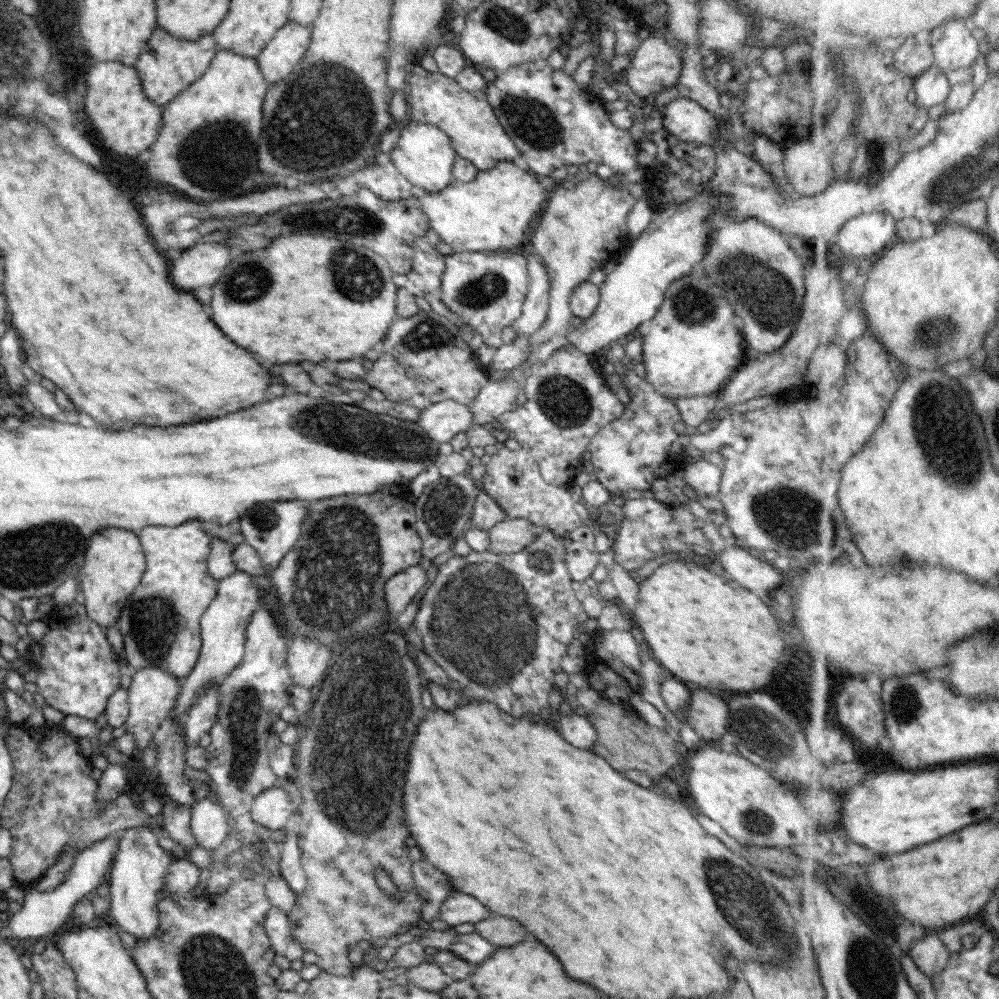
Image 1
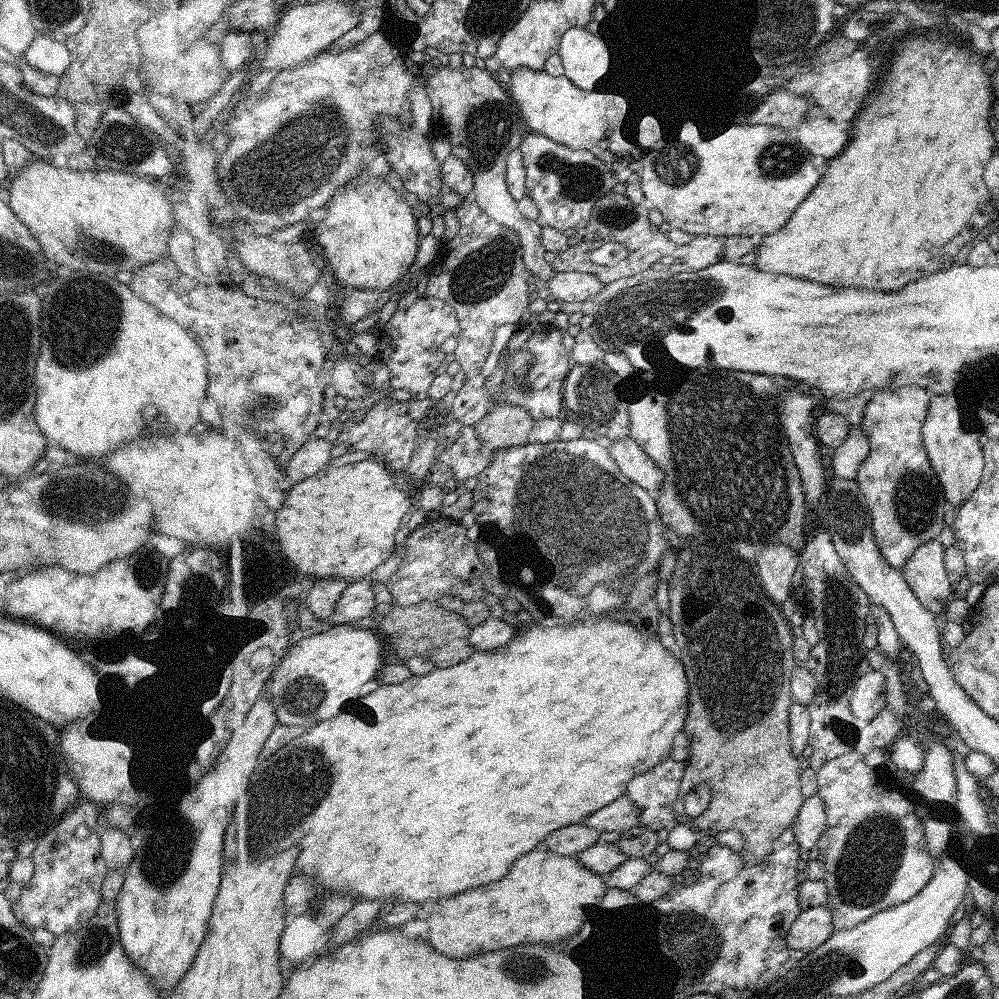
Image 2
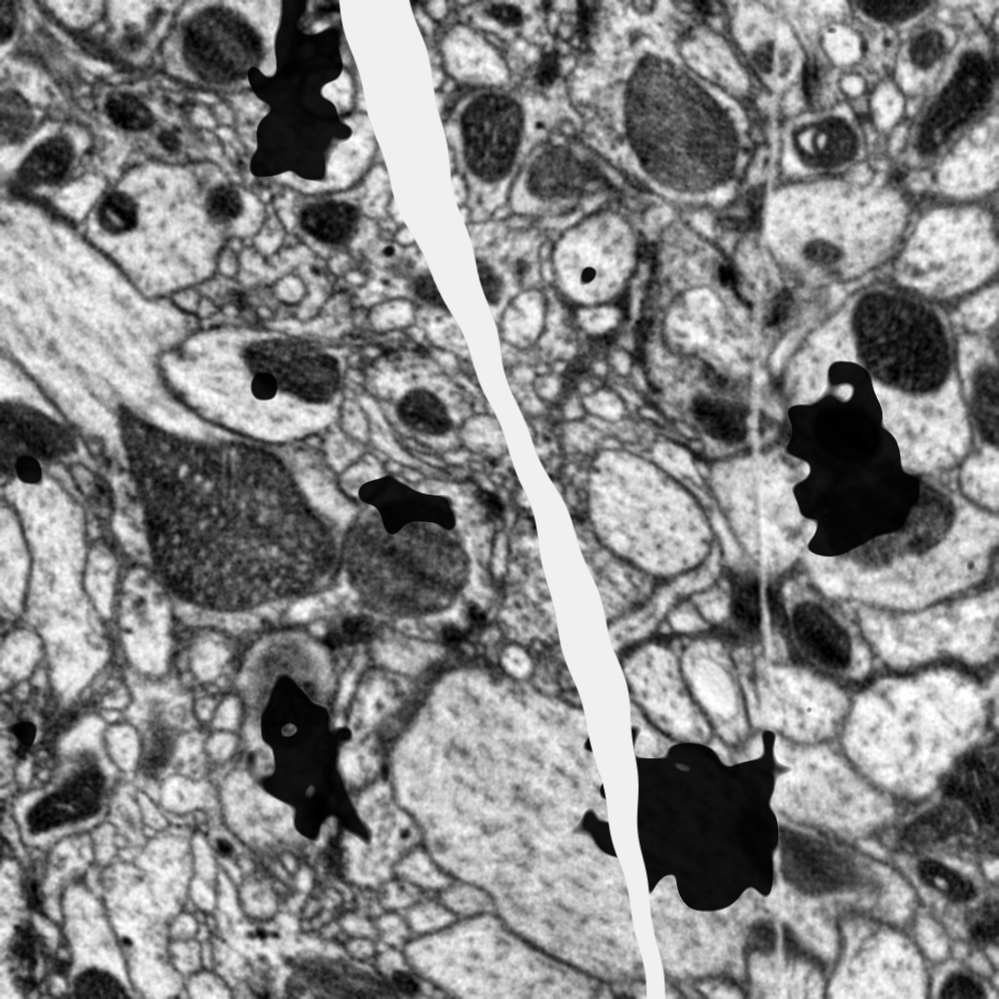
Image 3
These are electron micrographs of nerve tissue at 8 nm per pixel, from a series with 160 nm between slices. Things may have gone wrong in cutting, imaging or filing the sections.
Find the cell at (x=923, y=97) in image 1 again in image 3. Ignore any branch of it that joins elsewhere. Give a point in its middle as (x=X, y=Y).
(x=887, y=106)

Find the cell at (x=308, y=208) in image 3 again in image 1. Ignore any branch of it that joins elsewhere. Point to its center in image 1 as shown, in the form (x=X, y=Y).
(x=481, y=292)

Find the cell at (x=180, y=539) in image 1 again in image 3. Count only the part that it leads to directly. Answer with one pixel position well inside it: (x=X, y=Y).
(x=74, y=643)

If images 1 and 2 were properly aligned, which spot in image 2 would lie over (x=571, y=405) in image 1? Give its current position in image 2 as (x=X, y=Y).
(x=473, y=283)

